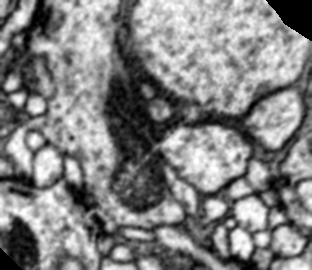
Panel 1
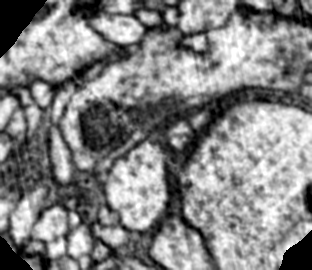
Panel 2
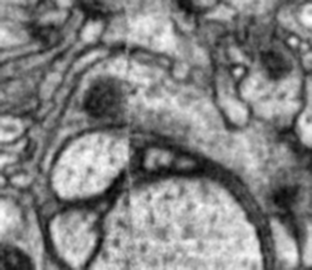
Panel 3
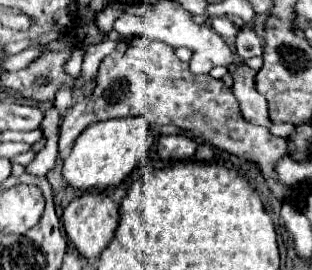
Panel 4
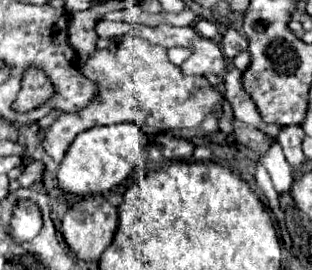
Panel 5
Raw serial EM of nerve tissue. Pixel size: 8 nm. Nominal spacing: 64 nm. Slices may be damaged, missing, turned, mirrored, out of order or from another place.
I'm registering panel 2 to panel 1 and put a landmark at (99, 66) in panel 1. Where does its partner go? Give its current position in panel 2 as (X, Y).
(220, 74)

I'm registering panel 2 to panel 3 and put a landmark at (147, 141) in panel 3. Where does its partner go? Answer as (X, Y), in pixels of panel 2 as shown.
(158, 128)

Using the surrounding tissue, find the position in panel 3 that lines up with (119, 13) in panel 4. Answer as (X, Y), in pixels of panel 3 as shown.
(100, 23)

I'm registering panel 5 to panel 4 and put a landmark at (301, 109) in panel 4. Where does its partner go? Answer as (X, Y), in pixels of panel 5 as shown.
(292, 104)

